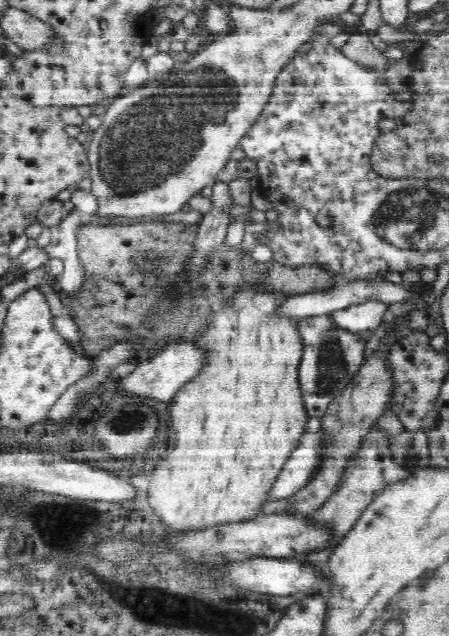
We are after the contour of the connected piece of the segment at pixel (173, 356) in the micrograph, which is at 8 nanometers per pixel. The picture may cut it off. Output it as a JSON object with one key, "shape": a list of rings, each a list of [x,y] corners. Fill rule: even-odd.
{"shape":[[[194,342],[168,346],[158,356],[154,356],[150,362],[139,364],[128,376],[118,379],[118,389],[120,393],[136,396],[152,403],[170,402],[182,384],[190,382],[192,376],[200,372],[204,362],[206,362],[206,349],[194,345]]]}

